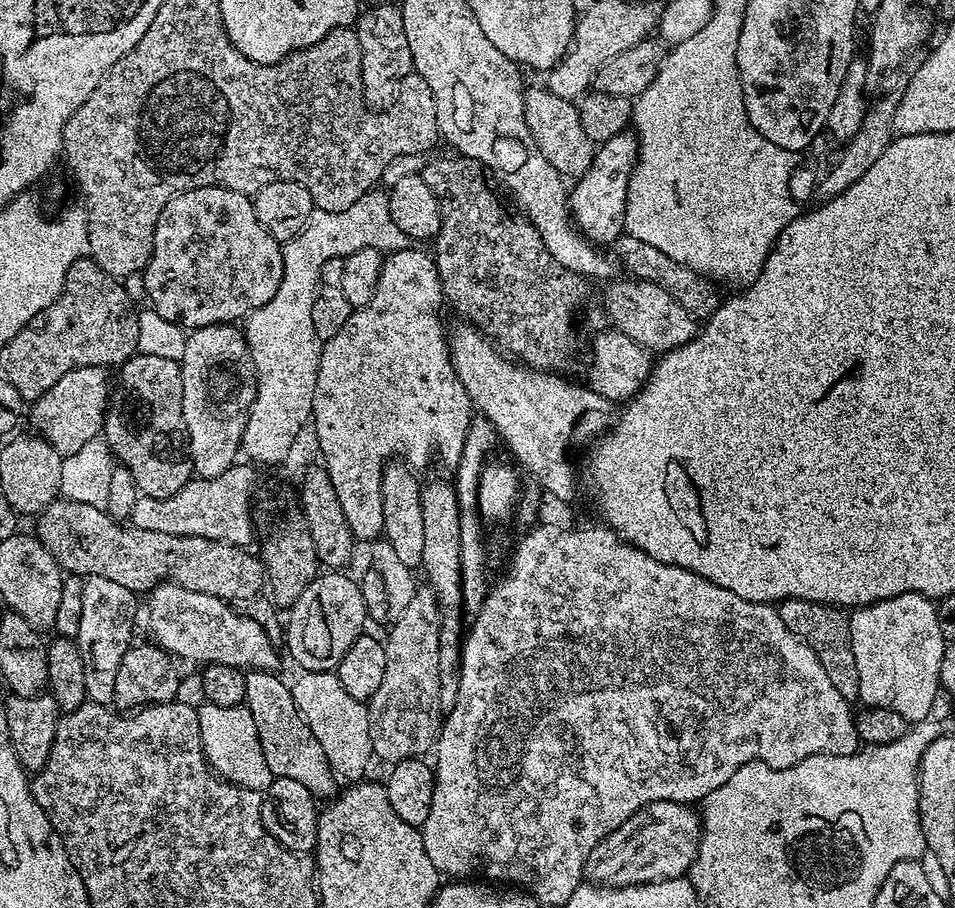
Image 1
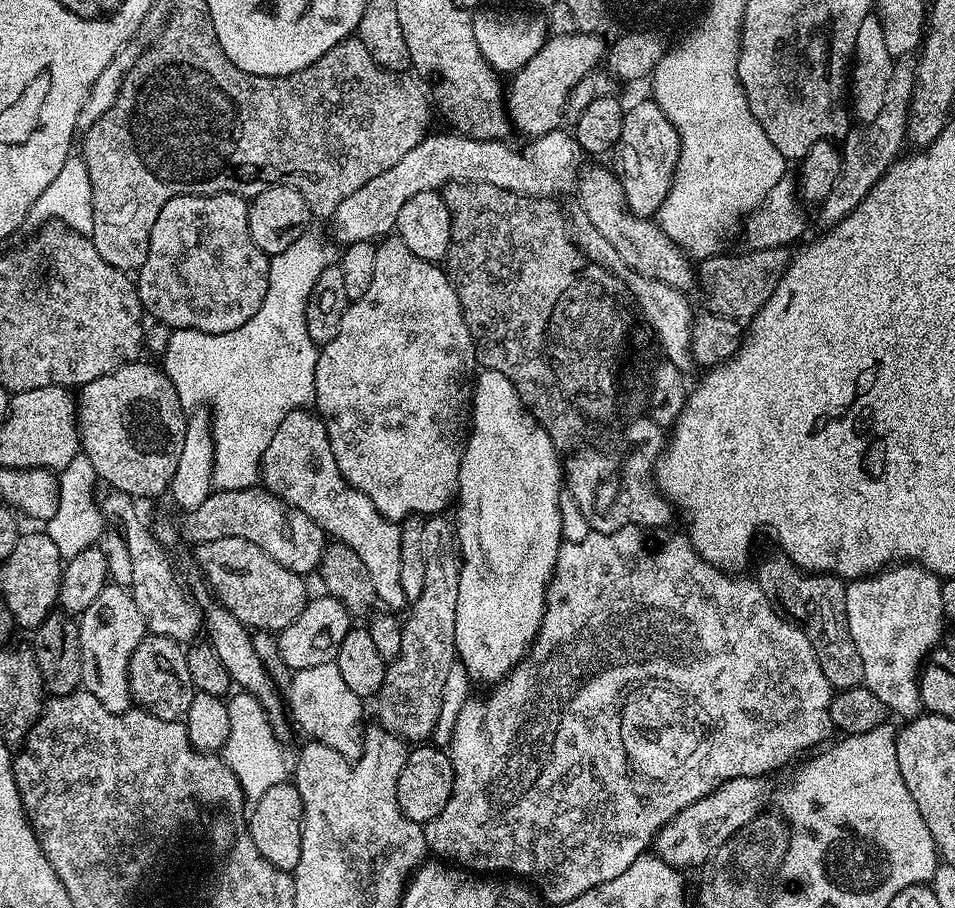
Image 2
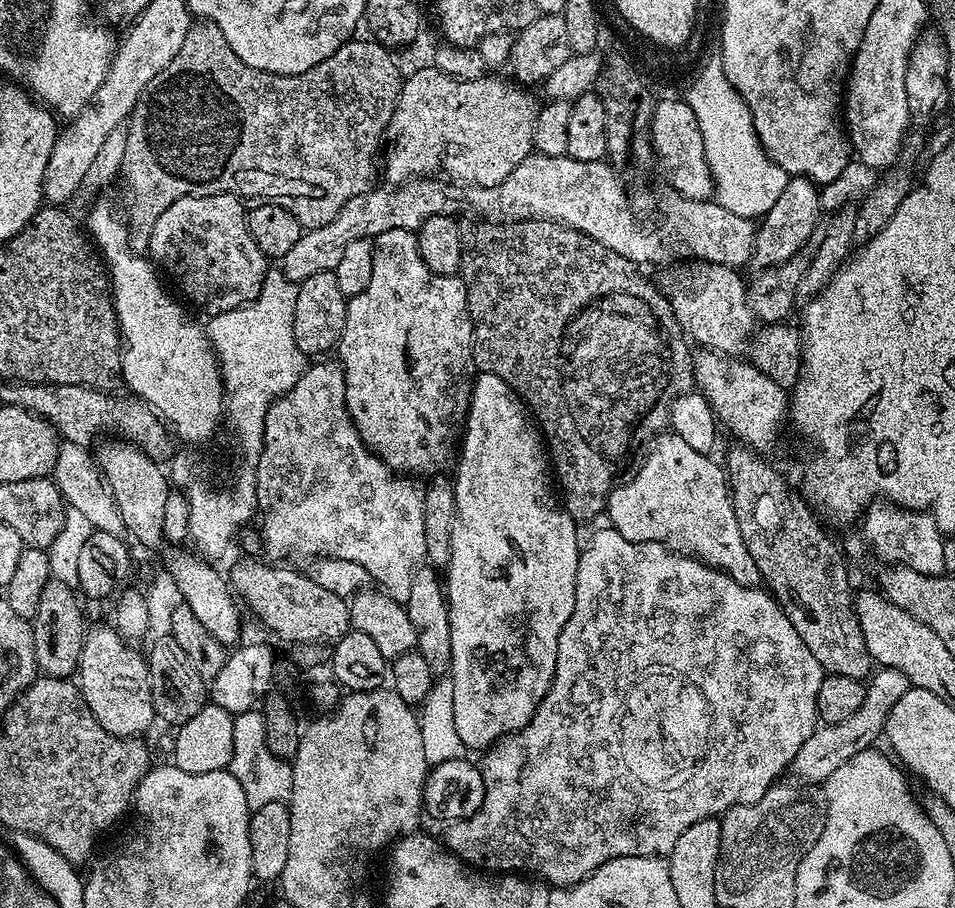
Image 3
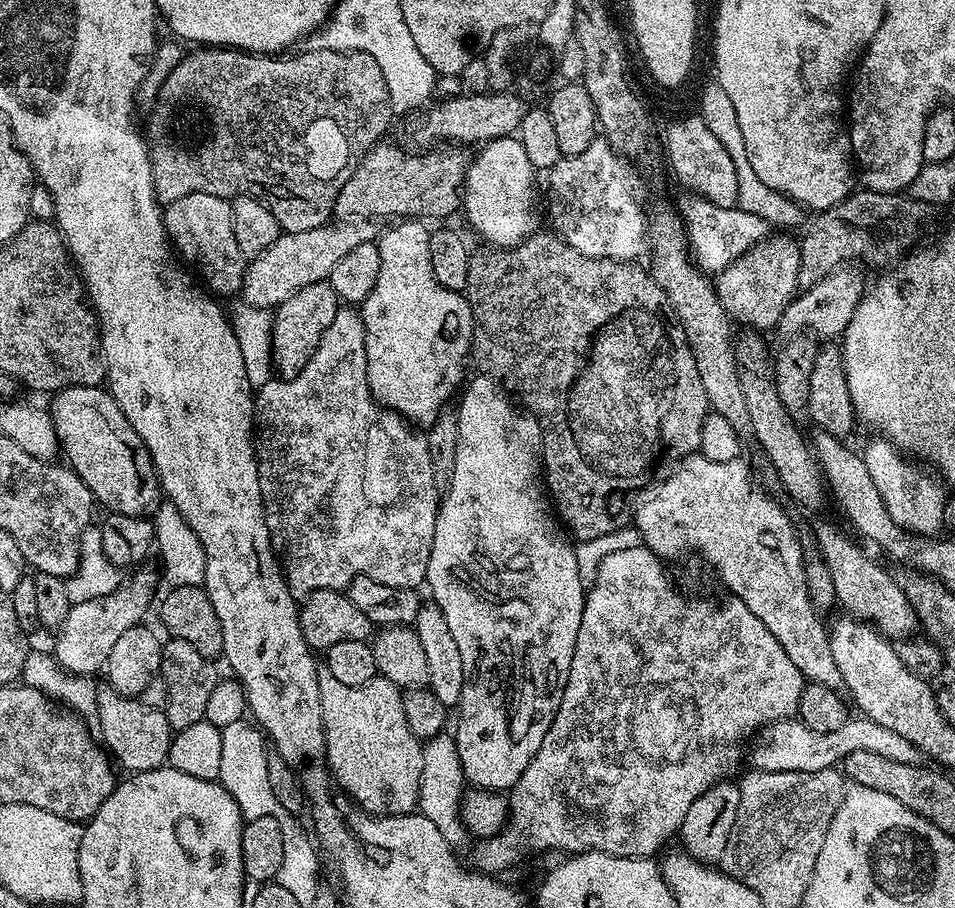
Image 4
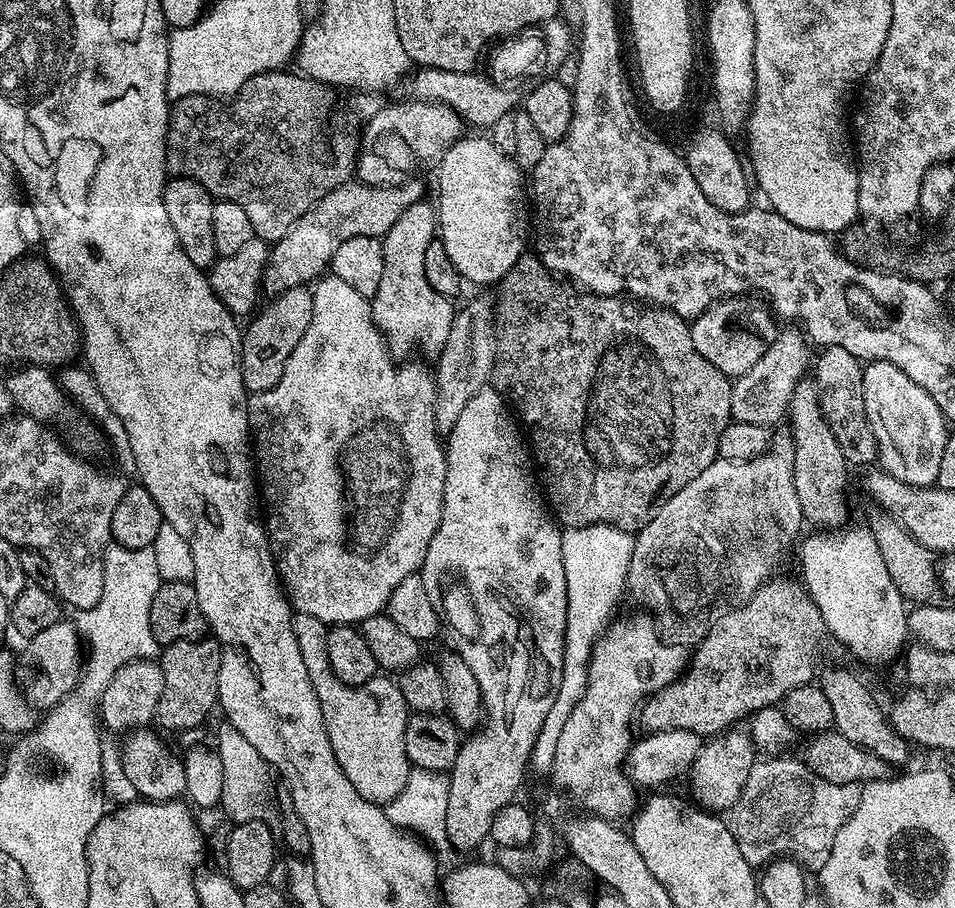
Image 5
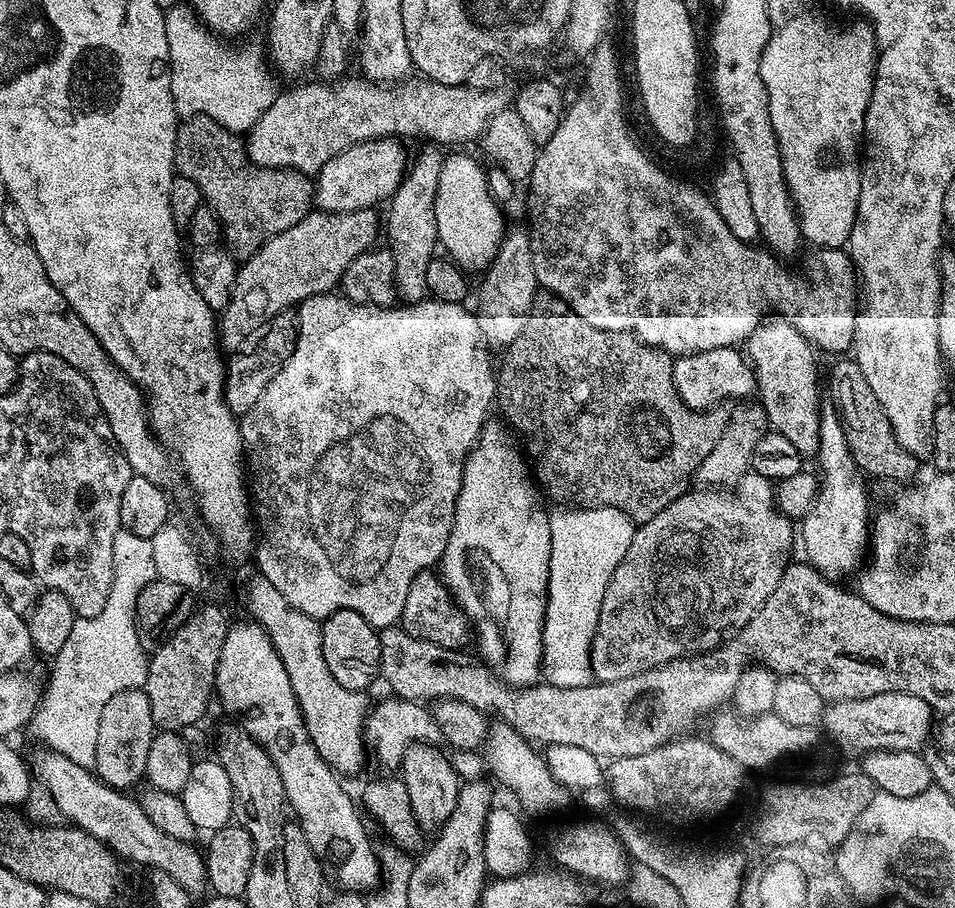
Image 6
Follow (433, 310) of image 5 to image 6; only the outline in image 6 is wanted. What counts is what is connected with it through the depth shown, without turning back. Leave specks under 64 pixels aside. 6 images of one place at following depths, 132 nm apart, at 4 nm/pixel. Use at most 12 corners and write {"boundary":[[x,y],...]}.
{"boundary":[[428,142],[387,201],[396,295],[428,296],[445,153]]}

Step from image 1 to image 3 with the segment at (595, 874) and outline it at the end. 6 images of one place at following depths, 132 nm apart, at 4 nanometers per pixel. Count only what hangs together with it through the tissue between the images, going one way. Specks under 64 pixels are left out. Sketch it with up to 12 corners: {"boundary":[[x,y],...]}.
{"boundary":[[877,667],[846,722],[816,727],[792,759],[803,783],[823,785],[884,736],[909,687]]}

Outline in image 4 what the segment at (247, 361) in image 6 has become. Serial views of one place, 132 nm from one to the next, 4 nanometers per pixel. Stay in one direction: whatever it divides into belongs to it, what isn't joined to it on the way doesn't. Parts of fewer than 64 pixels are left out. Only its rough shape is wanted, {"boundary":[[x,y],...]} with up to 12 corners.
{"boundary":[[328,280],[277,304],[272,366],[289,380],[342,307]]}

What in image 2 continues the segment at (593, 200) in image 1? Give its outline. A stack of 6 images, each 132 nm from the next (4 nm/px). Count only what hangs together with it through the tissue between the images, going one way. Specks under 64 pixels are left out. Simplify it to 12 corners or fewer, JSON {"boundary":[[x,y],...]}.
{"boundary":[[655,99],[625,111],[614,171],[627,211],[655,217],[678,130]]}

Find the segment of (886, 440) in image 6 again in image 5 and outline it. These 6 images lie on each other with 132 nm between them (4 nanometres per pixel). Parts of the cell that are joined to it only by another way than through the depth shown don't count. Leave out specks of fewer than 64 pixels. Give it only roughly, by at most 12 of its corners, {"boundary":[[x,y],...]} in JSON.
{"boundary":[[850,350],[815,357],[820,409],[849,465],[878,460]]}

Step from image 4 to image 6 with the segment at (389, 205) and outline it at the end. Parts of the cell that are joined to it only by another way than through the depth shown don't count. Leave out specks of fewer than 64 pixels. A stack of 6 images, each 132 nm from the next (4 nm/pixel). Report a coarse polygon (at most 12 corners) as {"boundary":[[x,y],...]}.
{"boundary":[[376,208],[309,211],[239,265],[218,316],[236,350],[331,293],[381,235]]}

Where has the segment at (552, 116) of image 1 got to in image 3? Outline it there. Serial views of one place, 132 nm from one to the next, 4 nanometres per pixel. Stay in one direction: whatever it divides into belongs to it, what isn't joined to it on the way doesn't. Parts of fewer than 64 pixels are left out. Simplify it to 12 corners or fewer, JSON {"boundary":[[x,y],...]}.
{"boundary":[[692,262],[662,291],[701,349],[731,358],[754,332],[739,271]]}

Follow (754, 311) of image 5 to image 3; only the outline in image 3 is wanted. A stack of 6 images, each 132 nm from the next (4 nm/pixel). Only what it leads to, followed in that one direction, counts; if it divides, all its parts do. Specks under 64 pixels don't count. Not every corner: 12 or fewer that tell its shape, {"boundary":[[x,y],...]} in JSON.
{"boundary":[[786,182],[759,221],[753,269],[784,264],[817,235],[817,184]]}

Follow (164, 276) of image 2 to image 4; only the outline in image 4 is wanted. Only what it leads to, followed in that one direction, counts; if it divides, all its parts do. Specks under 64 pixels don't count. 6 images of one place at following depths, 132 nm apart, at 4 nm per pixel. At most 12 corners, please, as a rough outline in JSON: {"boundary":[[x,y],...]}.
{"boundary":[[186,194],[162,215],[179,259],[223,298],[246,257],[225,197]]}

